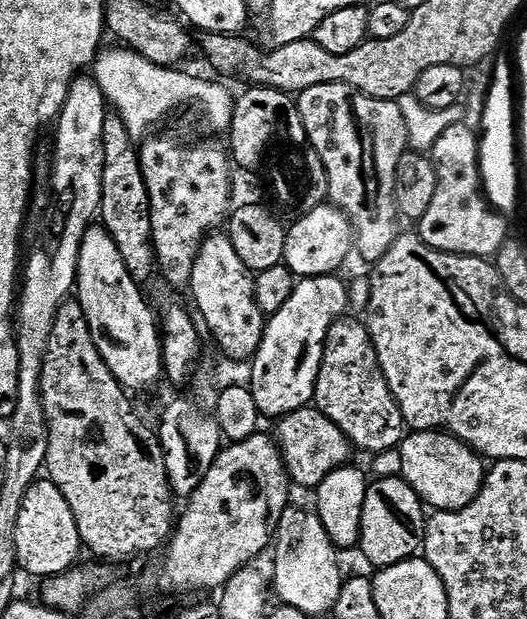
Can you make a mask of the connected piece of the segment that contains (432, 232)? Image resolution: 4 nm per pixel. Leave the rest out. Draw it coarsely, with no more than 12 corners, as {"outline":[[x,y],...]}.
{"outline":[[479,136],[432,146],[437,185],[419,222],[437,251],[493,258],[507,220],[482,195]]}

